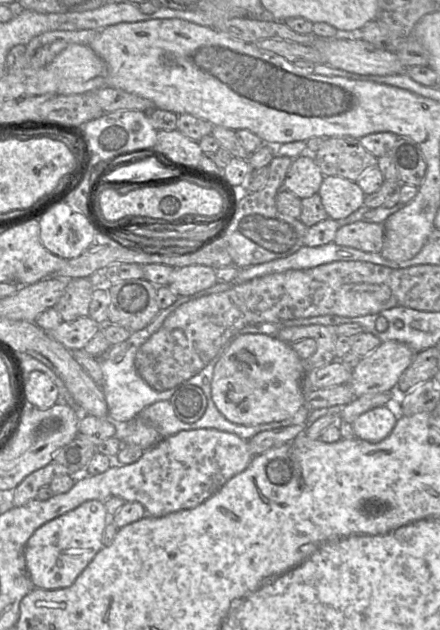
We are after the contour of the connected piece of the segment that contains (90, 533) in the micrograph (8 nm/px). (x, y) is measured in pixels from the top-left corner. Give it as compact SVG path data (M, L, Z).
M88 500L77 508L41 526L28 540L25 548L25 561L29 577L35 588L56 590L74 583L103 548L103 532L110 520L104 501Z

